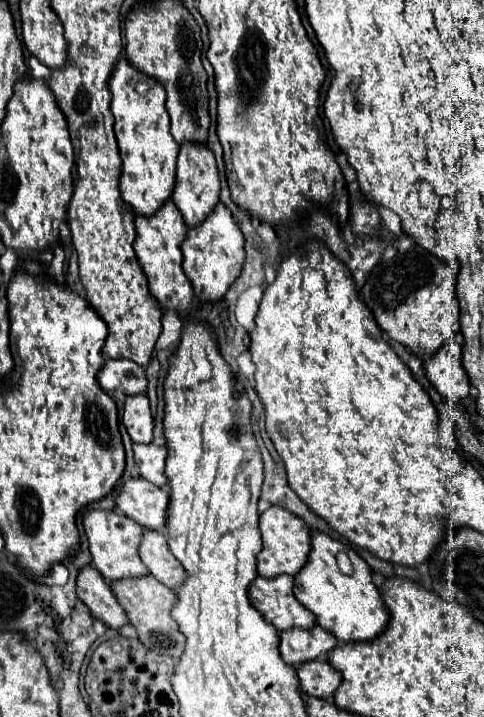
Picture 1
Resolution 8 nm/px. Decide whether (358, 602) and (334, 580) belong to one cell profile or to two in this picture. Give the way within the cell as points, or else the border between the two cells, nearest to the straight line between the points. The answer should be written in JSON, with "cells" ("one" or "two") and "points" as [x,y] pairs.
{"cells":"one","points":[[352,587]]}

